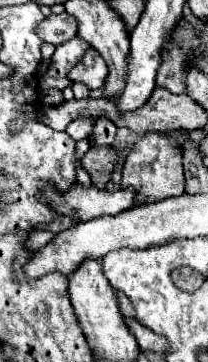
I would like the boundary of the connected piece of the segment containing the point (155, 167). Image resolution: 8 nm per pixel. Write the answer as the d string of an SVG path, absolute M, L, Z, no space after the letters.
M149 133L143 135L127 155L123 163L123 179L121 189L131 187L137 193L137 203L155 203L167 197L179 197L185 191L183 163L181 163L181 145L173 141L169 135Z

